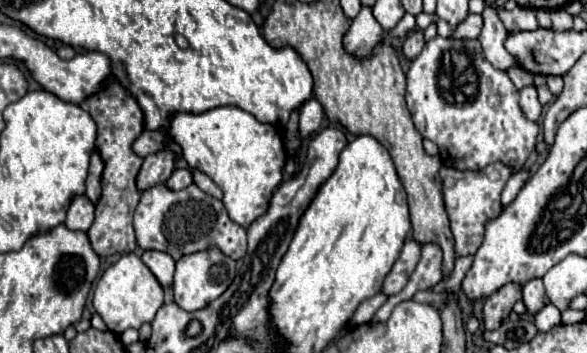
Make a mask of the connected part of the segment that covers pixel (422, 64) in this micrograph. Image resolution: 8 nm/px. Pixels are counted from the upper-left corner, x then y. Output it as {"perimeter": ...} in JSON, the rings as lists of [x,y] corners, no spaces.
{"perimeter":[[[434,37],[432,41],[428,41],[422,53],[410,65],[406,103],[412,113],[414,127],[424,139],[430,139],[438,145],[442,163],[446,167],[454,167],[460,171],[478,171],[490,163],[502,161],[510,167],[512,173],[518,173],[536,147],[538,123],[532,123],[524,117],[518,105],[518,89],[506,73],[494,69],[486,61],[478,39]]]}

